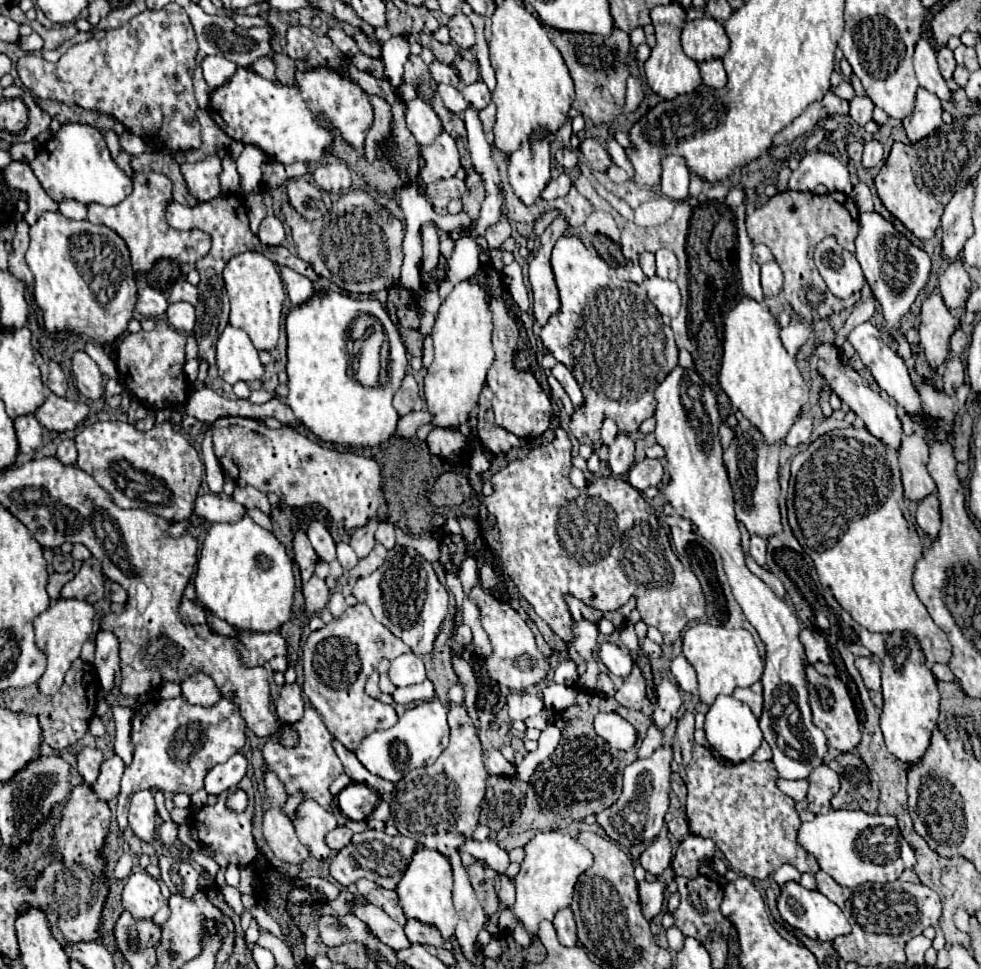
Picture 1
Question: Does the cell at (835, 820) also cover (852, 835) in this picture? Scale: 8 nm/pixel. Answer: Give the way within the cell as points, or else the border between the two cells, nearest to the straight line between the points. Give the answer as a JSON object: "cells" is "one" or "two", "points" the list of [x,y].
{"cells":"one","points":[[839,834]]}

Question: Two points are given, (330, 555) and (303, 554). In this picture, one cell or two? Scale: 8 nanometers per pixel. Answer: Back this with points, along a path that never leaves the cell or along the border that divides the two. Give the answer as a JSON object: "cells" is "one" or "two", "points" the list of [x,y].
{"cells":"two","points":[[305,529],[308,539],[310,540],[310,543],[312,544],[312,547],[314,548],[316,555],[318,555],[319,560]]}

